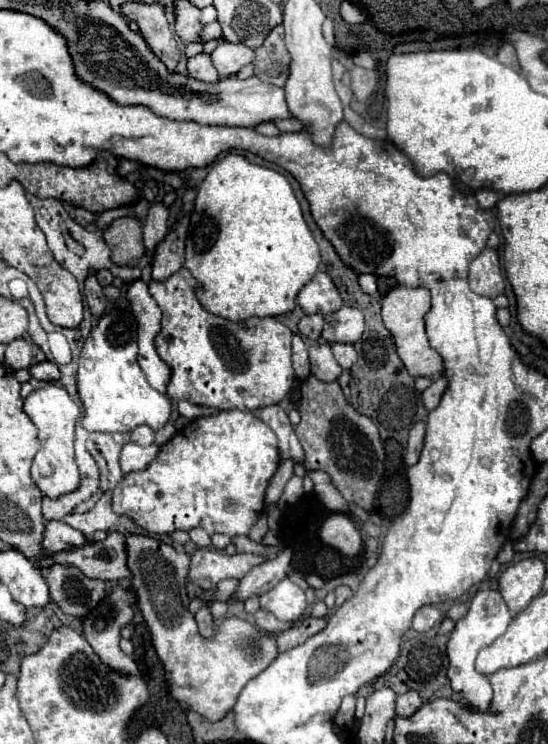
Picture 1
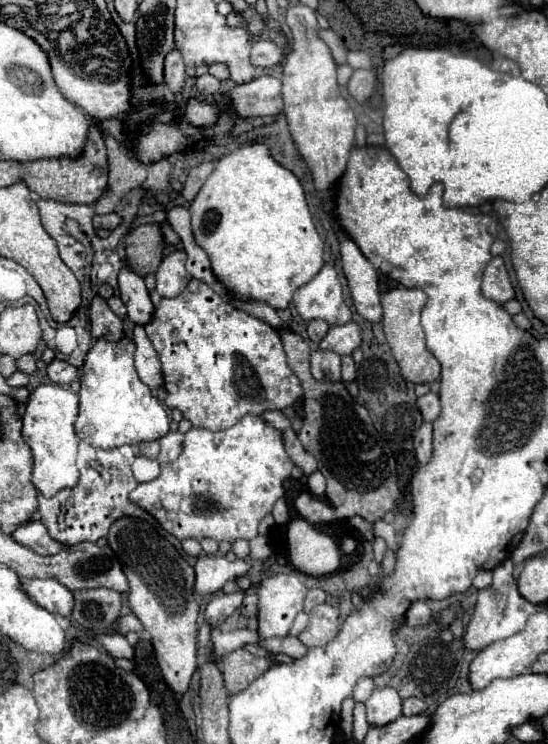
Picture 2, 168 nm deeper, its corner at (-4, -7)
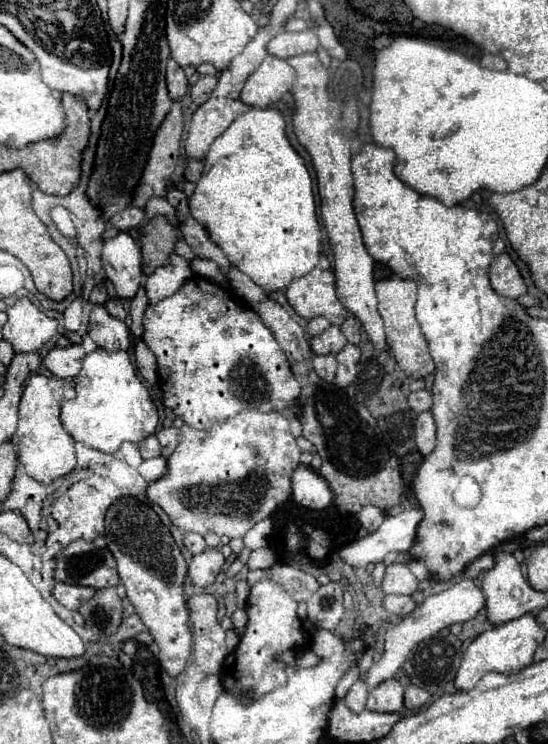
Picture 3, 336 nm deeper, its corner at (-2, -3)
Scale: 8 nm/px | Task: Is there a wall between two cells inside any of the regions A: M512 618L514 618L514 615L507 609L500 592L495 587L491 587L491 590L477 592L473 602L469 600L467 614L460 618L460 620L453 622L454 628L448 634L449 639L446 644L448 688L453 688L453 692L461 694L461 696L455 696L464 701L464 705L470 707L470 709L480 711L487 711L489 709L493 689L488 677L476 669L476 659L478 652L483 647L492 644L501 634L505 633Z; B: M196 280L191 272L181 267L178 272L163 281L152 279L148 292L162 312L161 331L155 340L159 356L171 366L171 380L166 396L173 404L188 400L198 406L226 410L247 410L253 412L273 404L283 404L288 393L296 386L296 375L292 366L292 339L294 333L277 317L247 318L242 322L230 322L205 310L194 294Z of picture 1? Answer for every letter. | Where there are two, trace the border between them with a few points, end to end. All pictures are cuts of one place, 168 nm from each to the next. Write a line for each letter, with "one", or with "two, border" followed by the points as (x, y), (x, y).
A: one
B: one

